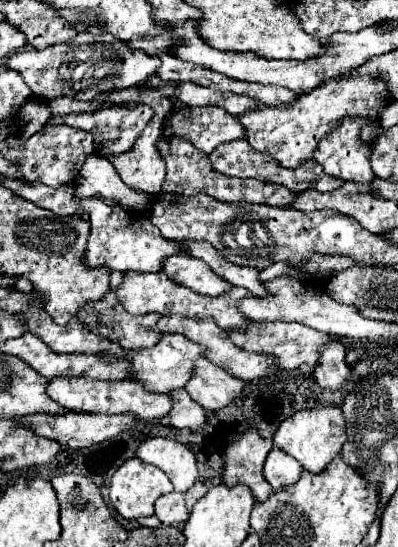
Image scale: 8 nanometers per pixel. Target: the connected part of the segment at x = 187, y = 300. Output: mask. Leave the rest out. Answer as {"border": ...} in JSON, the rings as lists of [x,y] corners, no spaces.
{"border":[[[126,272],[124,282],[118,288],[118,298],[124,304],[124,308],[130,314],[146,314],[146,312],[160,312],[160,314],[180,314],[188,318],[214,318],[218,326],[224,330],[238,330],[244,332],[252,322],[246,320],[246,316],[238,310],[238,302],[246,296],[252,296],[246,288],[232,288],[230,292],[210,298],[210,296],[200,296],[192,292],[190,288],[184,288],[172,280],[166,278],[166,274],[160,272]]]}

